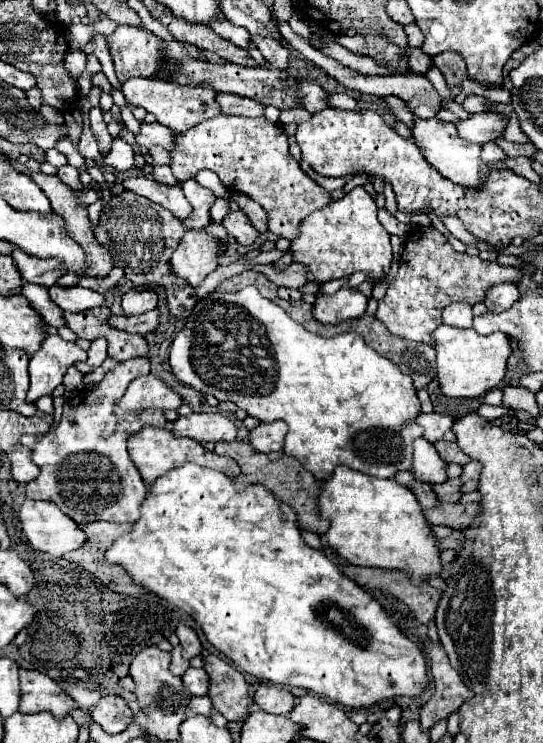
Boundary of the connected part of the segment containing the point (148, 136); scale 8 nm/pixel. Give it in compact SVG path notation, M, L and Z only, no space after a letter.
M143 123L141 125L141 131L139 131L139 135L135 137L137 139L137 143L141 145L141 147L147 147L147 149L151 149L151 147L155 147L155 145L159 145L159 147L163 147L163 149L173 149L173 145L175 145L175 133L171 131L171 129L167 129L167 127L163 127L163 125L159 125L159 123Z

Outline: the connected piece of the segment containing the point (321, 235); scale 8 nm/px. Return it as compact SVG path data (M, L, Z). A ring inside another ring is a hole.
M355 187L341 201L329 203L325 209L311 213L301 223L301 233L291 243L293 261L307 267L307 281L327 283L331 279L345 279L363 271L369 279L381 283L391 271L391 243L389 233L377 219L377 205L363 187Z

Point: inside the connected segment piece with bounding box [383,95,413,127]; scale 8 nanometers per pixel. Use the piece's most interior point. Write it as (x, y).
(398, 108)

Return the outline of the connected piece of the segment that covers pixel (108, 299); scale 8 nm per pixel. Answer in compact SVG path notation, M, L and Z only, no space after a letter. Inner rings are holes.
M119 287L109 289L103 297L105 297L105 307L109 307L111 313L125 317L125 311L121 309L121 291L119 291Z

